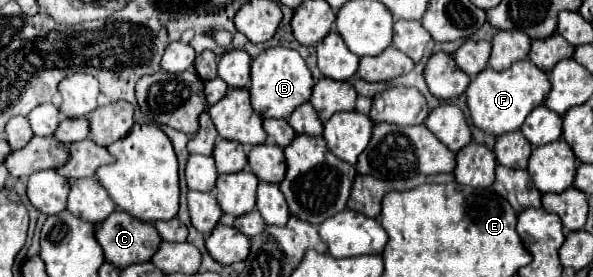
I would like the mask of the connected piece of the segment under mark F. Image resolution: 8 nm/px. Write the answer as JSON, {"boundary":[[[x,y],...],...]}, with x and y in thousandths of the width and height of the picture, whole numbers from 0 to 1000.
{"boundary":[[[894,217],[867,224],[857,253],[836,260],[833,245],[813,253],[806,274],[796,282],[786,325],[786,375],[793,397],[796,448],[816,469],[820,484],[843,491],[853,477],[870,477],[884,448],[894,397],[911,383],[927,332],[924,267],[901,238]]]}

